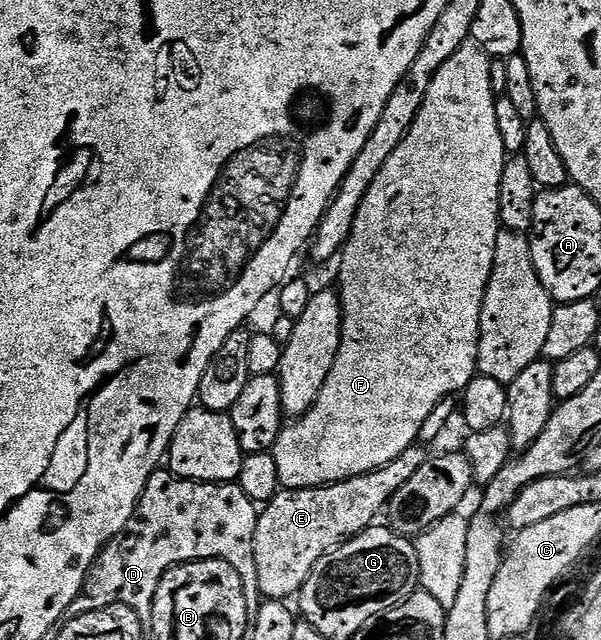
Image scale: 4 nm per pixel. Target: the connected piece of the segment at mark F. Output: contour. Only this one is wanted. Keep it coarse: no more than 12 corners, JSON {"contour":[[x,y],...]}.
{"contour":[[492,58],[433,75],[337,257],[343,342],[283,489],[419,441],[477,376]]}

